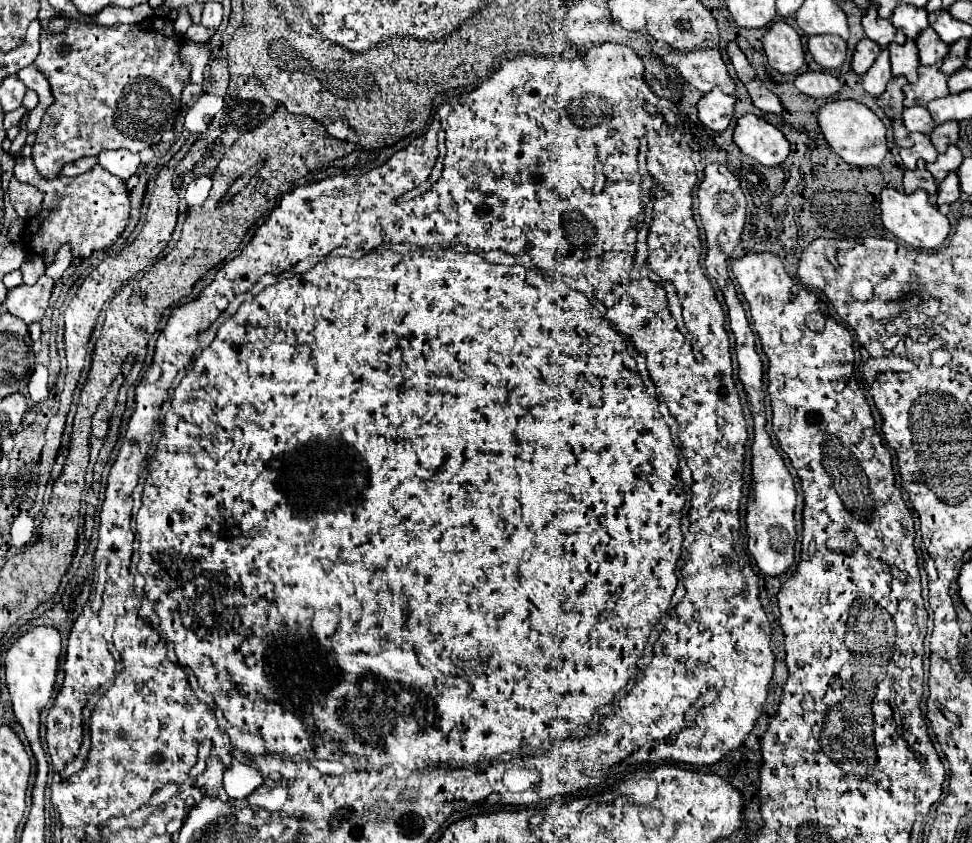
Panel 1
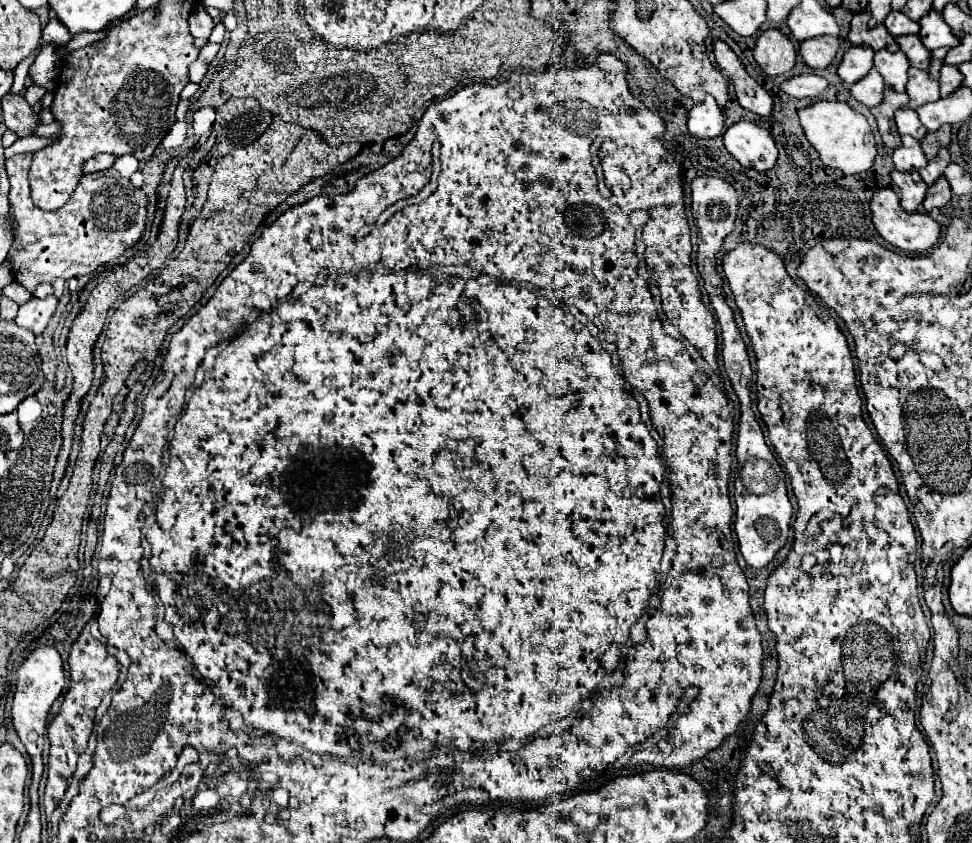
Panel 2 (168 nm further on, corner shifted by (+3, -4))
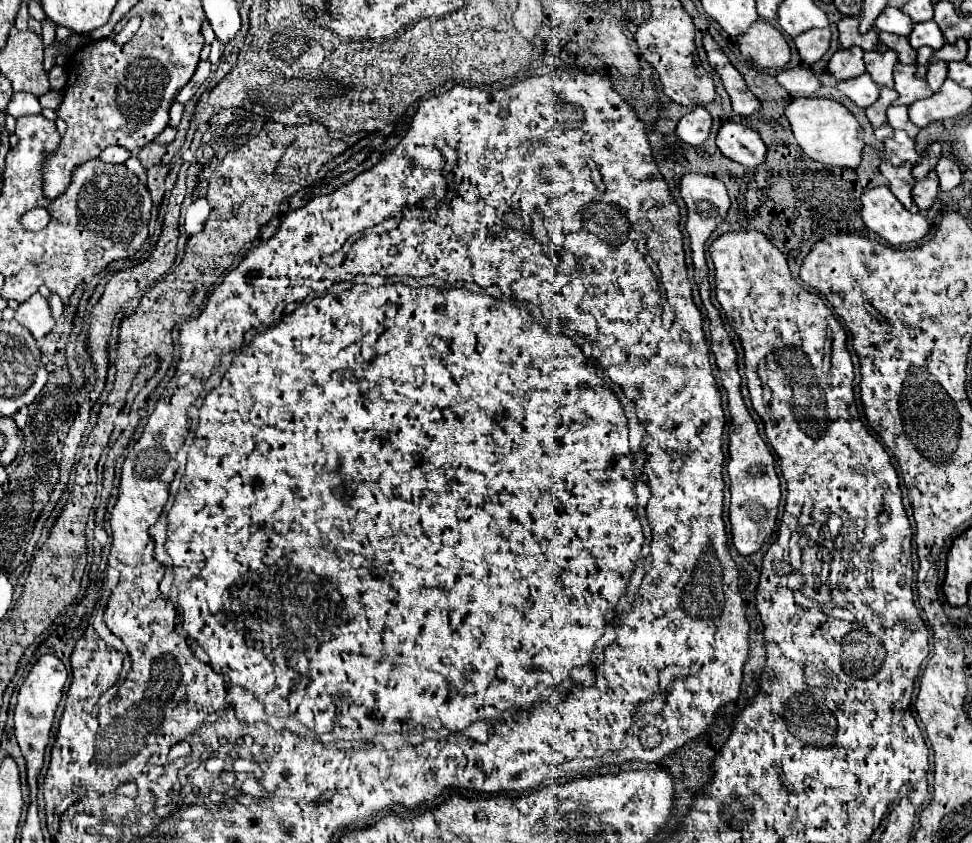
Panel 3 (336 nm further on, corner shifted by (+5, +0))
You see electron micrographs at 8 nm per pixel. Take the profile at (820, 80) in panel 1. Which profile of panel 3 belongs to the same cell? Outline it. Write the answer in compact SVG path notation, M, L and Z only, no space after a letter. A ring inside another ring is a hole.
M794 67L794 69L784 69L776 75L776 81L792 95L802 95L802 97L810 97L818 91L820 81L818 77L804 67Z

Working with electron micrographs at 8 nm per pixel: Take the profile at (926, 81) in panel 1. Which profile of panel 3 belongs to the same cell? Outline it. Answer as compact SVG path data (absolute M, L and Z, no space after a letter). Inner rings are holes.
M896 65L894 69L894 83L898 91L896 105L912 105L918 99L926 99L932 95L932 89L924 79L918 79L916 75L916 65Z

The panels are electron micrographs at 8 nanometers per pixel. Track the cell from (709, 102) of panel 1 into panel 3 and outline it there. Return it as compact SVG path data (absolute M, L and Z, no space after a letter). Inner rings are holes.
M696 107L694 111L690 111L688 115L684 115L678 121L676 135L684 143L688 143L692 147L700 147L704 143L704 139L708 137L708 133L710 133L710 125L712 125L710 113L704 107Z

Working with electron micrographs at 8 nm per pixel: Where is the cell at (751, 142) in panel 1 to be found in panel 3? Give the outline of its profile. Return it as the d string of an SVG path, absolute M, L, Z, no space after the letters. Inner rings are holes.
M732 121L722 123L716 135L716 145L722 155L746 167L758 167L766 157L766 145L760 135L746 125Z

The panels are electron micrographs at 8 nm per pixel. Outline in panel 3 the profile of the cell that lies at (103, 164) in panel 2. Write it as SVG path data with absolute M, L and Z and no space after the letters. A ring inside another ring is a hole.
M106 147L102 153L100 153L100 159L104 161L104 163L124 163L128 157L132 157L132 153L128 151L128 149L124 149L124 147Z

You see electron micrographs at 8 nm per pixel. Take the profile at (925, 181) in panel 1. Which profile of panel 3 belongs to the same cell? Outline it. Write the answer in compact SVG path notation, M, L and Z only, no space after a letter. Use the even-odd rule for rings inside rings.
M884 161L880 165L880 173L888 179L888 185L892 189L892 193L898 197L898 201L910 209L912 207L912 187L916 183L916 179L910 173L912 165L892 165L888 161Z

